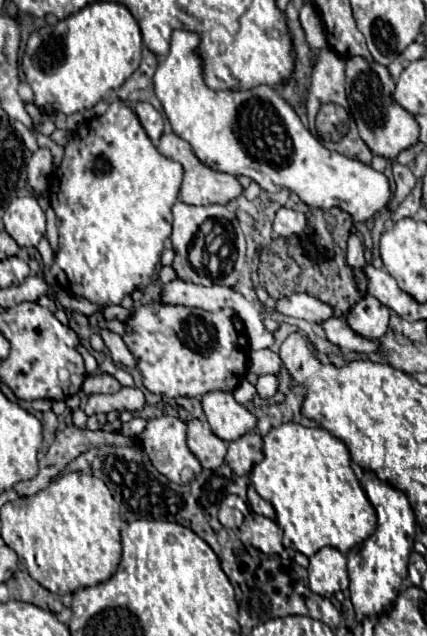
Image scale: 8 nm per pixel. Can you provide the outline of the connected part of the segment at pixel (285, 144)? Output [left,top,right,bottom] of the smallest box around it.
[154,31,390,221]

